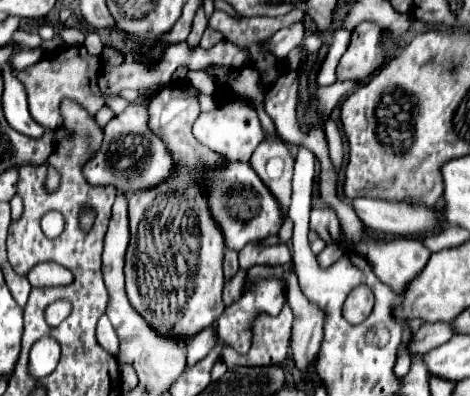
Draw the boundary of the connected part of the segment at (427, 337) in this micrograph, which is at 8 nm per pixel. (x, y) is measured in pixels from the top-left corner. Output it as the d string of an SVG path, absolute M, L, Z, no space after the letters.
M436 321L436 323L424 323L416 325L414 339L410 343L410 353L428 353L430 349L450 341L454 335L452 321Z

